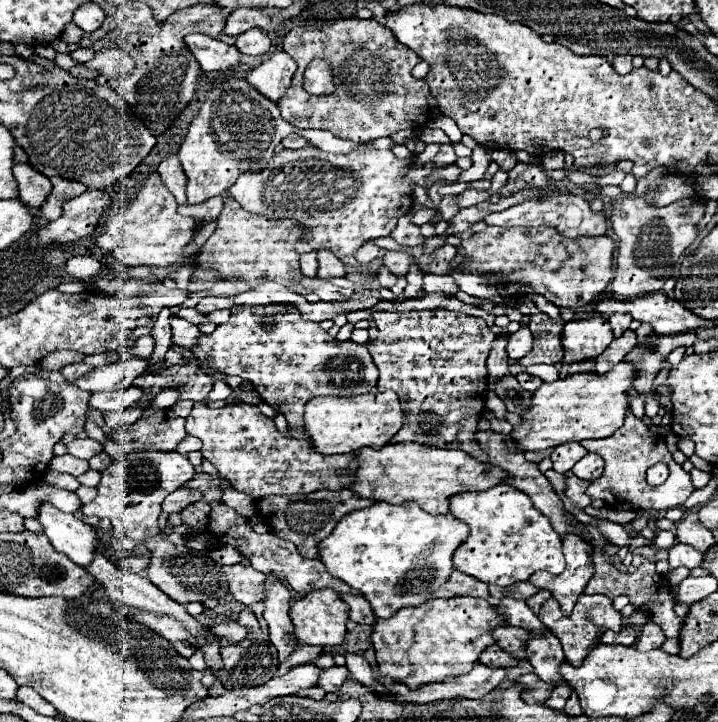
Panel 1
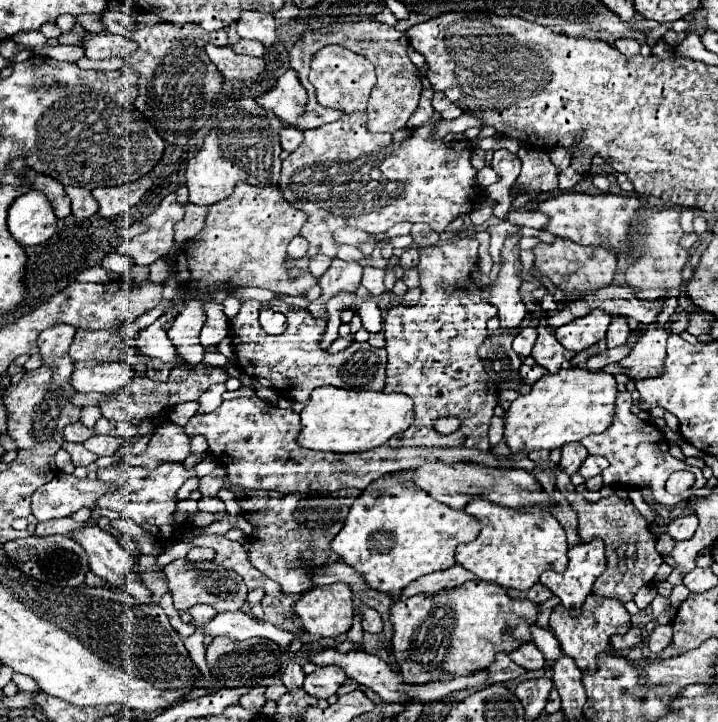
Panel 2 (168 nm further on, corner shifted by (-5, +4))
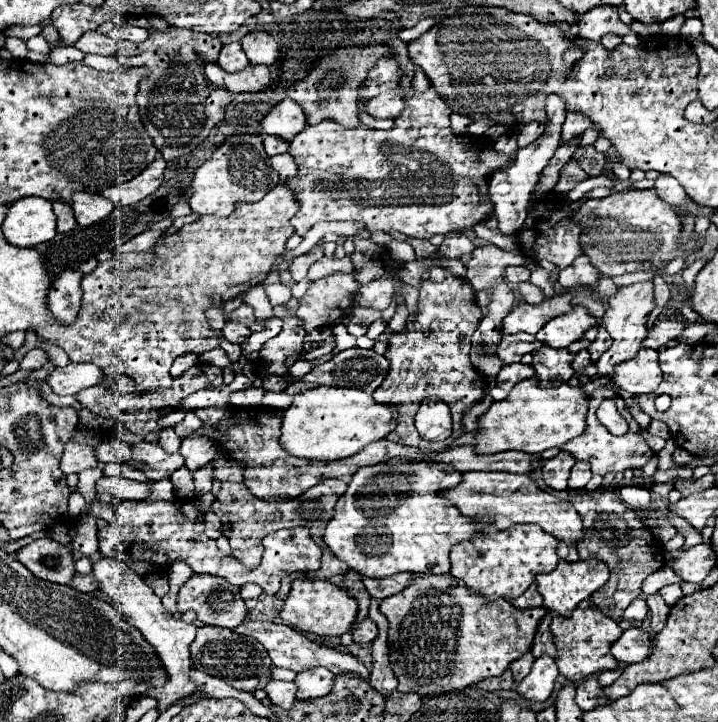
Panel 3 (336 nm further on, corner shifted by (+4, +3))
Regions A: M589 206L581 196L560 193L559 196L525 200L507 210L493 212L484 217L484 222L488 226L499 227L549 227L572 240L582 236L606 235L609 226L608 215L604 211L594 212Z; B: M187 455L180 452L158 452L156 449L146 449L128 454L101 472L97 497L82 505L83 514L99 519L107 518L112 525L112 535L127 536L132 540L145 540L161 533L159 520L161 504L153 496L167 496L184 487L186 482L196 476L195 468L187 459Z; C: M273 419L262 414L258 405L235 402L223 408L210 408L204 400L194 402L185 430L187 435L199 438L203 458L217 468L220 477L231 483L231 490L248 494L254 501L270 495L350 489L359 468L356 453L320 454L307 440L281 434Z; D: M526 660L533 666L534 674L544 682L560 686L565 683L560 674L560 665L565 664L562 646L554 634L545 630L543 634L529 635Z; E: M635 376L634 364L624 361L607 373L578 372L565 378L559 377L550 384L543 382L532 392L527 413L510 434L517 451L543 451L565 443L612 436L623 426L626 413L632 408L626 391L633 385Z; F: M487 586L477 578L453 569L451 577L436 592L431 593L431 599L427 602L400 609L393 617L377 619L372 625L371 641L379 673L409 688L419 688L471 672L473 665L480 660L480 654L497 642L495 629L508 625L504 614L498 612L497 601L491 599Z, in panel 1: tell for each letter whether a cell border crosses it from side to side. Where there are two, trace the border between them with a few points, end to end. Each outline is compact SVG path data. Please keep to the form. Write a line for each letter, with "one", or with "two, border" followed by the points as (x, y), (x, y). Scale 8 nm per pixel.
A: one
B: one
C: one
D: one
E: one
F: two, border (431, 599), (448, 598), (457, 595), (471, 595), (490, 599)

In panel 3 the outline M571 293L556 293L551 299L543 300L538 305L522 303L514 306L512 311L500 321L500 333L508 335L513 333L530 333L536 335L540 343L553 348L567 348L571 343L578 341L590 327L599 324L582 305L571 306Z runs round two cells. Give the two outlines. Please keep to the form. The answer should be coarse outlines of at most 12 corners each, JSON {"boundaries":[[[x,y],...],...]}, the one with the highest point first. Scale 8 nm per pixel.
{"boundaries":[[[571,293],[538,305],[514,306],[500,333],[536,335],[551,319],[570,311]],[[582,305],[554,317],[536,336],[567,348],[599,321]]]}

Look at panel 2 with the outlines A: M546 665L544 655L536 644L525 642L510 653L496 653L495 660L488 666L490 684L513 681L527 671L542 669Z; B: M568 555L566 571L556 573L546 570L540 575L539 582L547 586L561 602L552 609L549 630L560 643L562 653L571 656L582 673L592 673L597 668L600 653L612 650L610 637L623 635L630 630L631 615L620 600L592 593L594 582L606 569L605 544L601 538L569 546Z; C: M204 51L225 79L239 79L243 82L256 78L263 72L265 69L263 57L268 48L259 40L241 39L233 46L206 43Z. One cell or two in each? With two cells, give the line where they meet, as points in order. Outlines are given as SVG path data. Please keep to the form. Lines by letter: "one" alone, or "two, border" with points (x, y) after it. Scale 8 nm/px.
A: two, border (508, 653), (507, 655), (526, 671)
B: two, border (591, 593), (585, 598), (581, 605), (580, 613), (575, 617), (566, 611), (561, 602)
C: two, border (232, 46), (239, 53), (262, 57)

